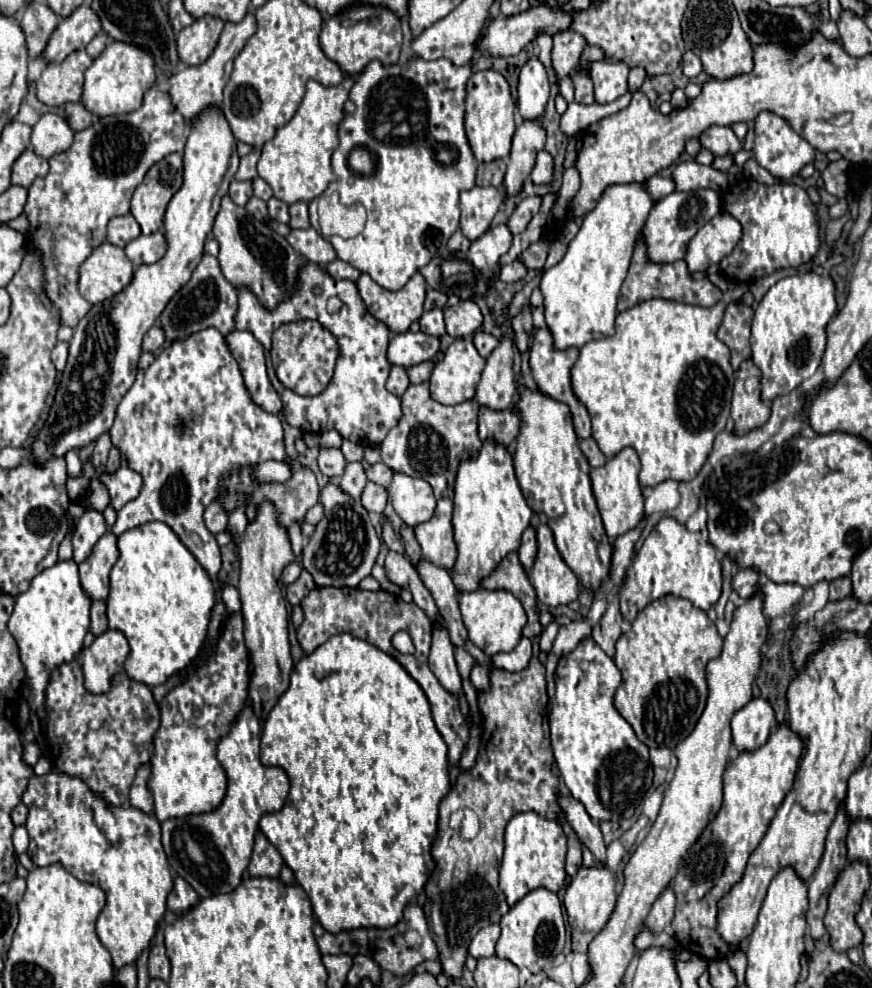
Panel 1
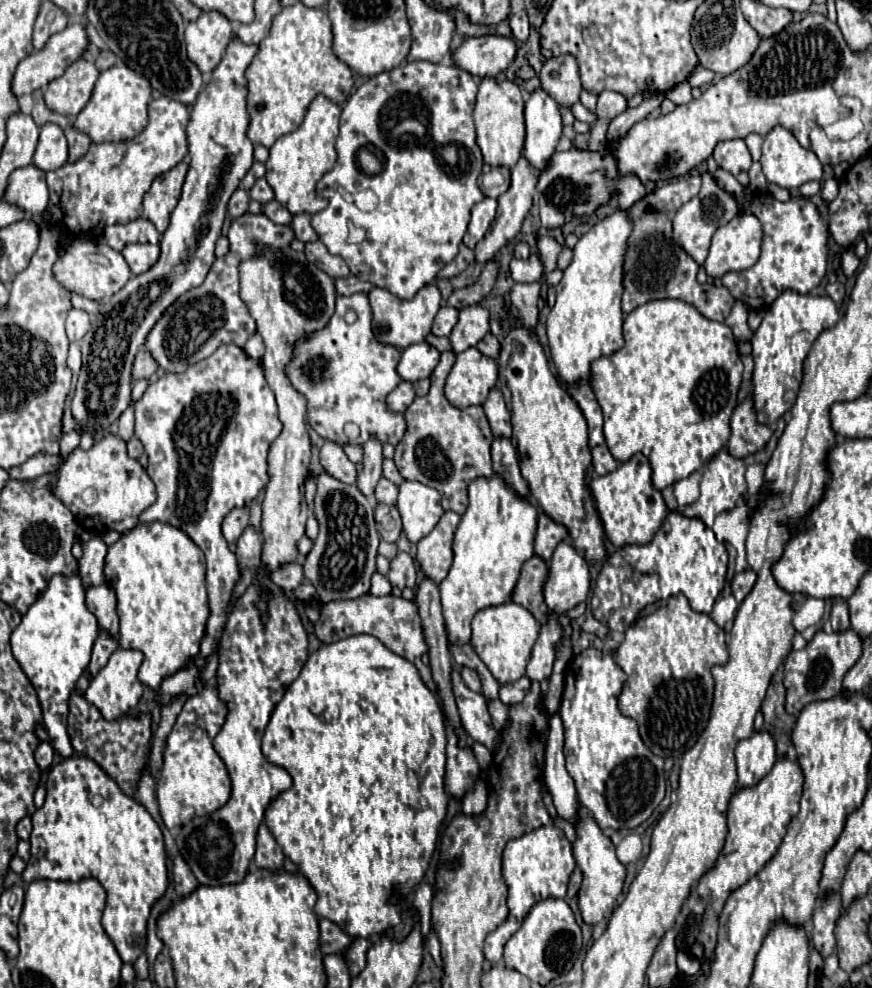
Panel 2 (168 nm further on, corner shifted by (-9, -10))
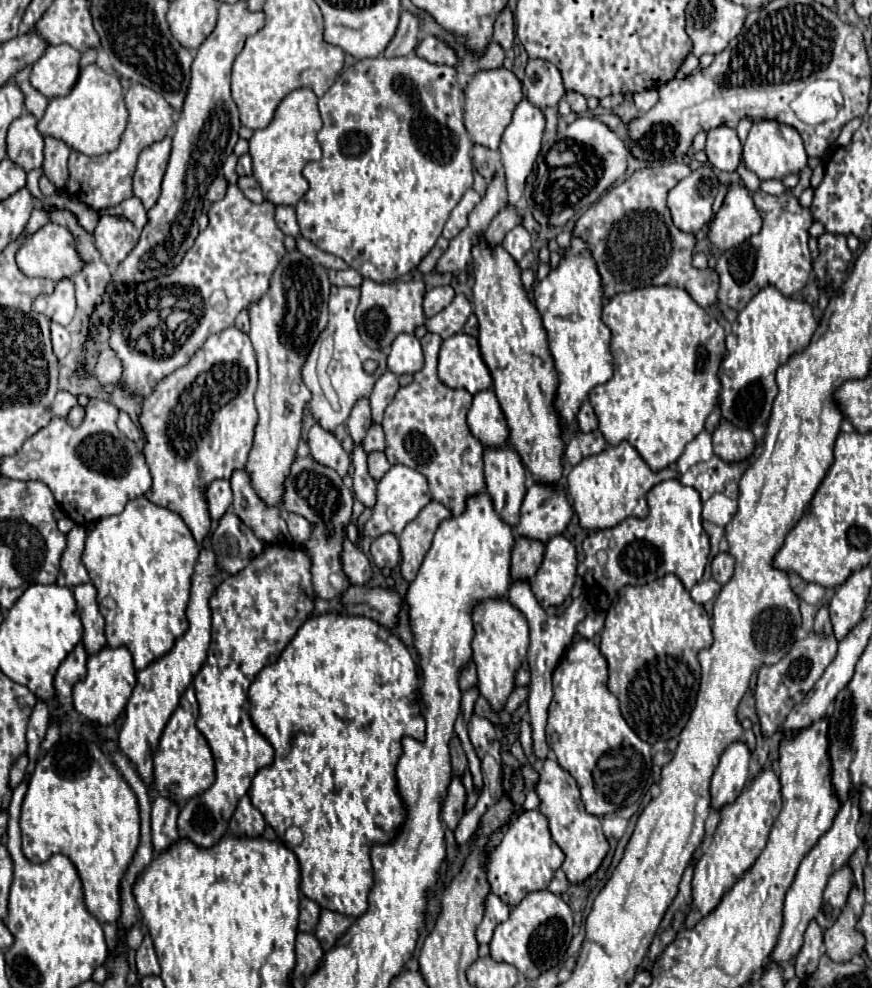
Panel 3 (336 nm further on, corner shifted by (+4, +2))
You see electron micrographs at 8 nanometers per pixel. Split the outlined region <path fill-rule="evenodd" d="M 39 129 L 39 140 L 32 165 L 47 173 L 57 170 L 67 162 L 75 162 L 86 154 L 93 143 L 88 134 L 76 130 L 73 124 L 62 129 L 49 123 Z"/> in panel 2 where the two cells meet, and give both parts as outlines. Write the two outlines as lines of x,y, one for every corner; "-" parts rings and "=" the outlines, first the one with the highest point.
49,123
39,129
39,140
33,155
32,165
48,173
68,162
68,141
63,129
56,124
=
73,124
68,125
67,128
63,129
63,132
68,141
68,162
75,162
75,160
86,154
93,142
88,134
76,130

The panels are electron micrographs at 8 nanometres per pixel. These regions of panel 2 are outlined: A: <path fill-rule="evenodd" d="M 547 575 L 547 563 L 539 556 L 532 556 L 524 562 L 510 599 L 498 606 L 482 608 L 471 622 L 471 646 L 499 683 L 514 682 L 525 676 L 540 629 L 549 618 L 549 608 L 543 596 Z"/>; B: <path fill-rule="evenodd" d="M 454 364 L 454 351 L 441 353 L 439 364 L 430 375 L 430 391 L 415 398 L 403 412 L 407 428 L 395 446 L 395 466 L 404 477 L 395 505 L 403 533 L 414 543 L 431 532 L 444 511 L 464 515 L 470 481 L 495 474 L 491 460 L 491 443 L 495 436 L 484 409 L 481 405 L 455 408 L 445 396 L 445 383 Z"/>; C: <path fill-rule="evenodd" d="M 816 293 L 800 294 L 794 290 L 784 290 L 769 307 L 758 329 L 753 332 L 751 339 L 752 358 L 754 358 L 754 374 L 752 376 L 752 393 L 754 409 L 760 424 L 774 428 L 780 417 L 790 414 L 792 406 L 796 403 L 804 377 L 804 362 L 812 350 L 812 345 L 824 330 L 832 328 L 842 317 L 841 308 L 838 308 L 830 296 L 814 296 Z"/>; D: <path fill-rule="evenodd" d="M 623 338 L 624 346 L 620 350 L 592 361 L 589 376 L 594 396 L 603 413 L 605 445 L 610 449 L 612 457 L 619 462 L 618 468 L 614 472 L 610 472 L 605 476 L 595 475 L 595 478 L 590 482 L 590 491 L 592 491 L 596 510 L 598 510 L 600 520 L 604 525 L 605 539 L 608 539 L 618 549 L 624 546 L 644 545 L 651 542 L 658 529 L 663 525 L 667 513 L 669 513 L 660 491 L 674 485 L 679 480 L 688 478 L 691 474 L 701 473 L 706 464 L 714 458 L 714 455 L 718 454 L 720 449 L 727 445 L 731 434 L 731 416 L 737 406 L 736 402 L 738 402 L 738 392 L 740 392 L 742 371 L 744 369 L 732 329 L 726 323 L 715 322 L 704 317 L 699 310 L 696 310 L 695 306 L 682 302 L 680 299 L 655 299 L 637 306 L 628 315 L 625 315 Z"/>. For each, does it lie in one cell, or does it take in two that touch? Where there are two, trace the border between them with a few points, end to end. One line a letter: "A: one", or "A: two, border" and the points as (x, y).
A: two, border (510, 599), (525, 607), (541, 626)
B: two, border (404, 479), (420, 481), (425, 485), (433, 487), (439, 494), (440, 505), (445, 510)
C: one
D: two, border (619, 463), (636, 452), (640, 452), (649, 462), (651, 485), (659, 491)

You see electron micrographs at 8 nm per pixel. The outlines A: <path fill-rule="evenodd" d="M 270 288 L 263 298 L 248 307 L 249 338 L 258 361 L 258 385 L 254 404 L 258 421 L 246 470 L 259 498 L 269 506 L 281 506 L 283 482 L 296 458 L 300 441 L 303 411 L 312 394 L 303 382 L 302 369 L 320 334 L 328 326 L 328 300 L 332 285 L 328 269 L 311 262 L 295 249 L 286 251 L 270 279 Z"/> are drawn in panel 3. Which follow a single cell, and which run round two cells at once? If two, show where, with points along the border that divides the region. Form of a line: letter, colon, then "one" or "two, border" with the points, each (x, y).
A: one

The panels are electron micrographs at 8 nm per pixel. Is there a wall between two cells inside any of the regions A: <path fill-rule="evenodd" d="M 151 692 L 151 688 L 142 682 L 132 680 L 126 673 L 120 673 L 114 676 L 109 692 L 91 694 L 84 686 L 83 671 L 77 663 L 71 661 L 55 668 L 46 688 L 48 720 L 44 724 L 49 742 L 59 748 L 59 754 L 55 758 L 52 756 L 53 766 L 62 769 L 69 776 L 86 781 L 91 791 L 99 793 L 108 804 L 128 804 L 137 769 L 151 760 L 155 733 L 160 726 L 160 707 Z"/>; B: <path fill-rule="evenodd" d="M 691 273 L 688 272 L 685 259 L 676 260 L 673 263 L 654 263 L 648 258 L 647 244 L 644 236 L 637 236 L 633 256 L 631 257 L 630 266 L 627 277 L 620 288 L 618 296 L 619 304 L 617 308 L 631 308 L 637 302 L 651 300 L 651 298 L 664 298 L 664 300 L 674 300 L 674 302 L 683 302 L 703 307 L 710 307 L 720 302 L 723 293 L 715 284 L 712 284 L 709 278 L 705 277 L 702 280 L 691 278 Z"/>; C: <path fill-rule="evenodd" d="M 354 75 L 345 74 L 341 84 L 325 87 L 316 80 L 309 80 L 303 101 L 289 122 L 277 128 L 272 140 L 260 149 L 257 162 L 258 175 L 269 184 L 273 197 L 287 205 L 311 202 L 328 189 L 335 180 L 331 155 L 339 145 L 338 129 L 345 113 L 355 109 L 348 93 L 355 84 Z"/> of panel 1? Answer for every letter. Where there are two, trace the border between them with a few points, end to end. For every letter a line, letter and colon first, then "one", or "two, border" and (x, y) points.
A: one
B: one
C: one

